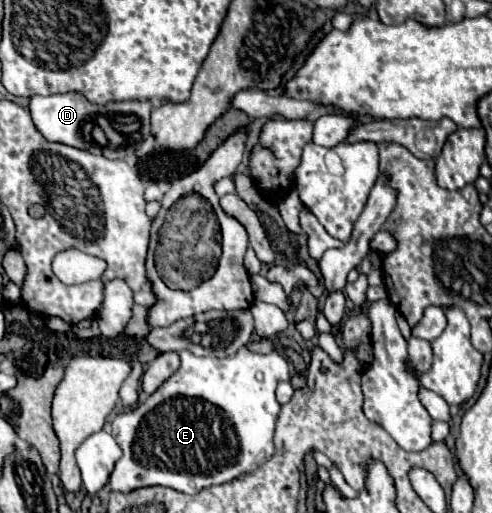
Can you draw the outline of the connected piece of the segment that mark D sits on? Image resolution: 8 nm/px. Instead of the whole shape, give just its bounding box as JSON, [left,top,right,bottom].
[29,92,151,158]

